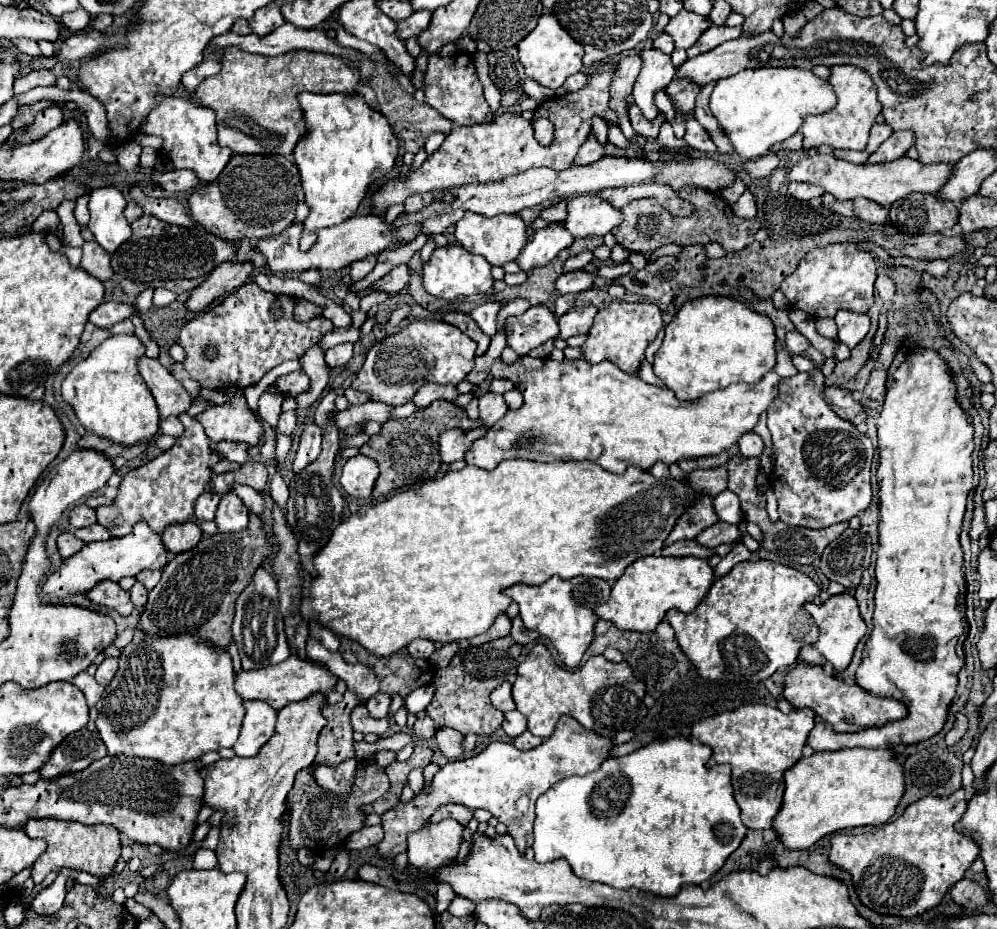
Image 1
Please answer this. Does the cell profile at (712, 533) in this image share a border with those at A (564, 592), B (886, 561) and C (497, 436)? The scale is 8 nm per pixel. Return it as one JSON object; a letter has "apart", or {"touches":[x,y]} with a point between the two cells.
{"A":"apart","B":"apart","C":"apart"}

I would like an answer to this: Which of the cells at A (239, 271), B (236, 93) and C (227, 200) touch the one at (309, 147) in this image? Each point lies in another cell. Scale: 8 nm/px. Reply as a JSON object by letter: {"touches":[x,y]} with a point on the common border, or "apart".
{"A":"apart","B":{"touches":[302,111]},"C":{"touches":[299,174]}}

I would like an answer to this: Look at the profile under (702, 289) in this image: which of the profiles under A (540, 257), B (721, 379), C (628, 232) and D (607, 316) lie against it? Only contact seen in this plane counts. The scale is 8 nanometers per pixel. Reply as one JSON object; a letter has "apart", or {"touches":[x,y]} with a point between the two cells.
{"A":"apart","B":{"touches":[707,295]},"C":{"touches":[741,248]},"D":{"touches":[653,302]}}

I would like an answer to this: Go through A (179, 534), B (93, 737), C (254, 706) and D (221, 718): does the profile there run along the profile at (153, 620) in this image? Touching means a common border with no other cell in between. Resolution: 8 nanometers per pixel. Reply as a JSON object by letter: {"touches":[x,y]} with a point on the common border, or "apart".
{"A":{"touches":[189,548]},"B":"apart","C":"apart","D":{"touches":[180,635]}}

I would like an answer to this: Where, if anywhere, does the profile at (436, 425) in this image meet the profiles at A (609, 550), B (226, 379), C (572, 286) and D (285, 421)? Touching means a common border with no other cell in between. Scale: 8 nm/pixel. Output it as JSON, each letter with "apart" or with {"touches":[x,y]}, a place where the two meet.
{"A":{"touches":[408,487]},"B":"apart","C":"apart","D":"apart"}

